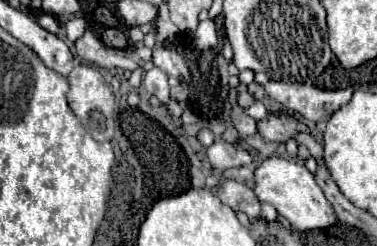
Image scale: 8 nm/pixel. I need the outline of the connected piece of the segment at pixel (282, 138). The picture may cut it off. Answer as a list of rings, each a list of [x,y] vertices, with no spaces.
[[[272,112],[270,118],[260,120],[258,122],[258,132],[262,134],[262,138],[266,142],[286,142],[288,138],[292,138],[296,132],[308,132],[308,128],[300,122],[296,122],[294,118],[288,116],[276,116]]]

